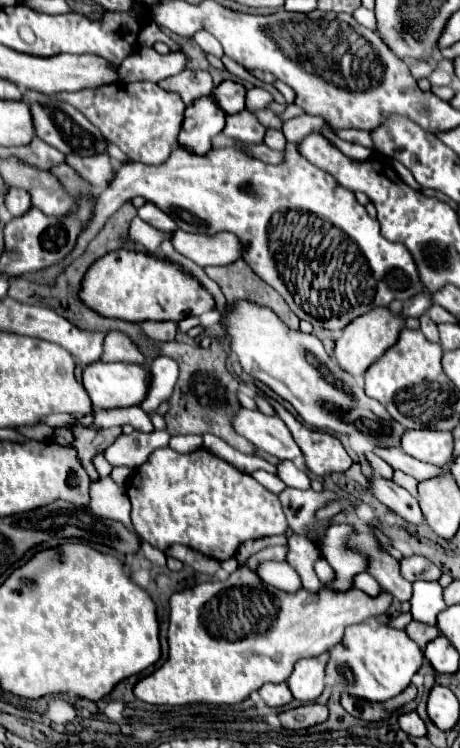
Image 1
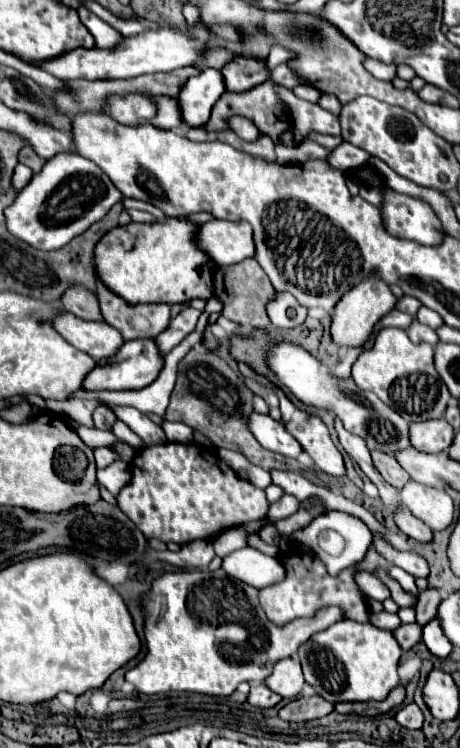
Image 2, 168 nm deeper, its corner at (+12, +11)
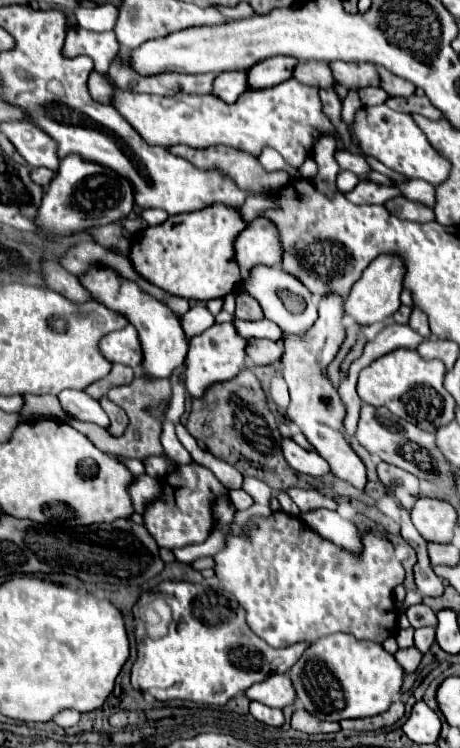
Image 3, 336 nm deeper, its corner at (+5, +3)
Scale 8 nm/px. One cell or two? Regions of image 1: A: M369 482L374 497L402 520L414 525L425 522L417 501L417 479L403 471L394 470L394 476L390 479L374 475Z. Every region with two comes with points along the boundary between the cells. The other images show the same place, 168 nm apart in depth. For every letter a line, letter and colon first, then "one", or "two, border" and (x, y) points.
A: two, border (391, 477), (403, 487), (416, 498)

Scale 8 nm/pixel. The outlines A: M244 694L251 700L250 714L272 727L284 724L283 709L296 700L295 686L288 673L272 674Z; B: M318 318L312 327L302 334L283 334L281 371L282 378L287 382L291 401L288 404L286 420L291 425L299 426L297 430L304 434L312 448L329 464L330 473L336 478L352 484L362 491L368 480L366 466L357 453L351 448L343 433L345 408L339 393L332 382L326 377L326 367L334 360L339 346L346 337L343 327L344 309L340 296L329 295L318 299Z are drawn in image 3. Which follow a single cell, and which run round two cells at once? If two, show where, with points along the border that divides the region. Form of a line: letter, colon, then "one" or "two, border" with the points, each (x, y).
A: two, border (251, 701), (258, 700), (270, 707), (282, 709)
B: one

